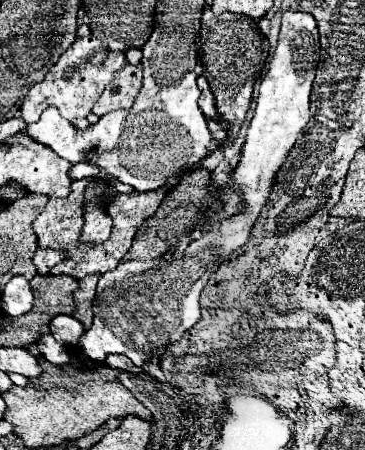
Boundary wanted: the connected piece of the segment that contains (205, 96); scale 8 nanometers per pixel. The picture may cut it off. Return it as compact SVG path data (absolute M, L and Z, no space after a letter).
M198 77L198 87L202 91L202 95L200 95L200 109L202 109L202 113L206 115L206 119L218 121L220 113L218 113L218 107L216 107L216 101L214 101L214 95L212 95L212 91L208 87L206 77Z

